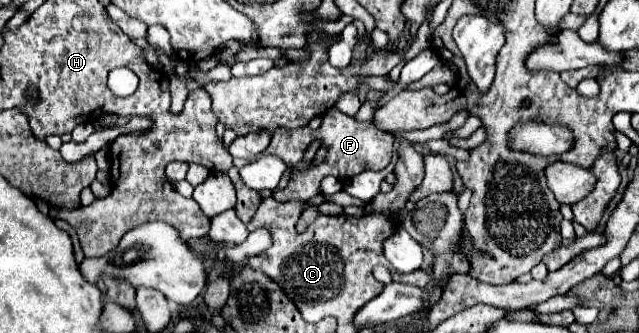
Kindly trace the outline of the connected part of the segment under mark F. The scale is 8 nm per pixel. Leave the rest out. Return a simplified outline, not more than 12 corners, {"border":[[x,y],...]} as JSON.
{"border":[[335,107],[317,129],[329,157],[307,169],[303,185],[319,189],[333,175],[347,181],[365,165],[381,171],[393,139],[371,121]]}

